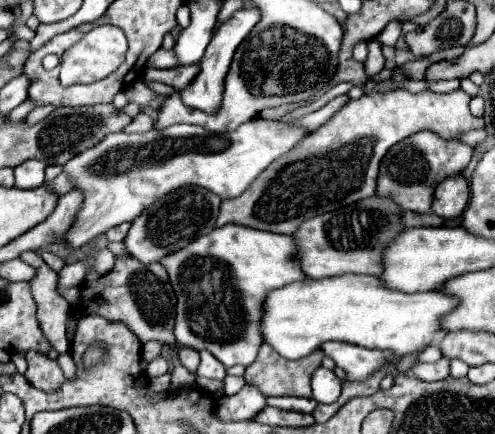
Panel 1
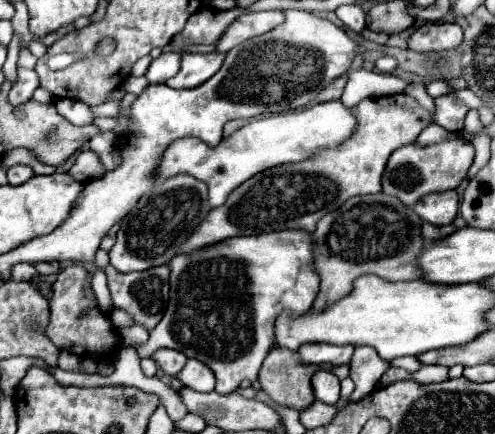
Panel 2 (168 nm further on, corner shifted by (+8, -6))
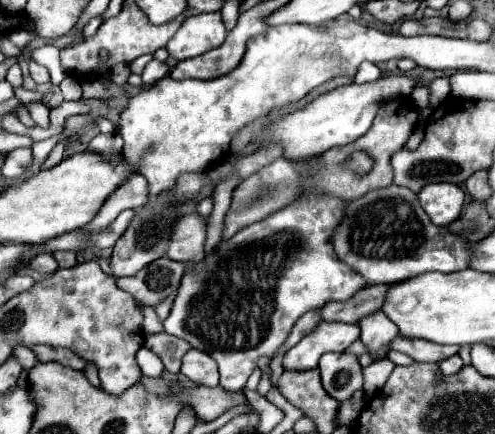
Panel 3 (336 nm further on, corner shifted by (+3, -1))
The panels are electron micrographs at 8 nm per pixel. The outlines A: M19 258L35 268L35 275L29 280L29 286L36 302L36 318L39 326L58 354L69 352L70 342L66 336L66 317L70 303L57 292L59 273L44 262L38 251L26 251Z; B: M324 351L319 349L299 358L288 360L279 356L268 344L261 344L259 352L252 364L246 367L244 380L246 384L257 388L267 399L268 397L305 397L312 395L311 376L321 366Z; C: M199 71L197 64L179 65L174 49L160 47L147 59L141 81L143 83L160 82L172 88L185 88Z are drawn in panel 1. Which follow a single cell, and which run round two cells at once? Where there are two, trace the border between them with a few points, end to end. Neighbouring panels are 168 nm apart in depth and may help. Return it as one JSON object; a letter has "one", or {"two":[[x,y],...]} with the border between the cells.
{"A":"one","B":"one","C":{"two":[[179,65],[169,68],[147,67]]}}

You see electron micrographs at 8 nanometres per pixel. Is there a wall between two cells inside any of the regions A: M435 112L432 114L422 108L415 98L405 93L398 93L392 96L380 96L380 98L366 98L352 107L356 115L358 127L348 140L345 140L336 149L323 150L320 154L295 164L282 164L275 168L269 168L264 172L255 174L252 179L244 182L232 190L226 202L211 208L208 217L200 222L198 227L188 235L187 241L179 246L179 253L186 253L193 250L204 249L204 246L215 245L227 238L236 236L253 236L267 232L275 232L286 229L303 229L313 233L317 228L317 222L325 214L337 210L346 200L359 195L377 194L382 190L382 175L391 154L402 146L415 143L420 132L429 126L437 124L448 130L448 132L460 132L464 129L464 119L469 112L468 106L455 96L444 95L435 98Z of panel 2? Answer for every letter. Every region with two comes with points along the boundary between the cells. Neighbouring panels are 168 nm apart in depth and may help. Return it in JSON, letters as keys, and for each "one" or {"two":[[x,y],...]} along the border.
{"A":"one"}

